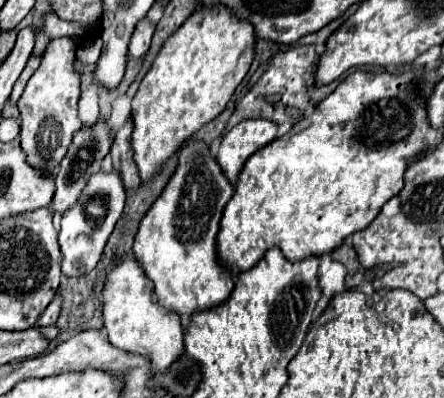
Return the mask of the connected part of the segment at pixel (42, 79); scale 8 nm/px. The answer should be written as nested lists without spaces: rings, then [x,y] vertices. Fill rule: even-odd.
[[[57,38],[51,40],[43,52],[41,66],[35,70],[35,74],[29,78],[25,92],[19,100],[19,112],[21,112],[21,148],[27,154],[27,164],[35,166],[47,176],[55,176],[53,170],[57,170],[59,162],[65,158],[73,134],[81,130],[81,122],[77,116],[77,102],[79,102],[79,74],[73,70],[73,60],[75,60],[75,42],[71,38]]]

